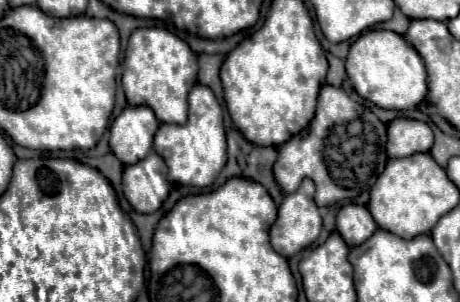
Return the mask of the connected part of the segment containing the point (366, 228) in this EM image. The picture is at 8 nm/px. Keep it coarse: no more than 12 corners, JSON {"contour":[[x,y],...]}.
{"contour":[[364,205],[338,211],[336,229],[350,247],[364,243],[378,225]]}

